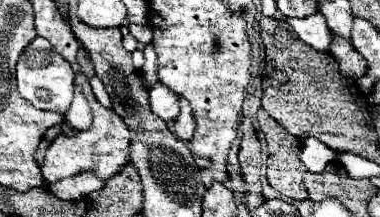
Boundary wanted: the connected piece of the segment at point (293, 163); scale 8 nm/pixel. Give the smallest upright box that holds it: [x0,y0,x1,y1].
[257,109,307,201]

